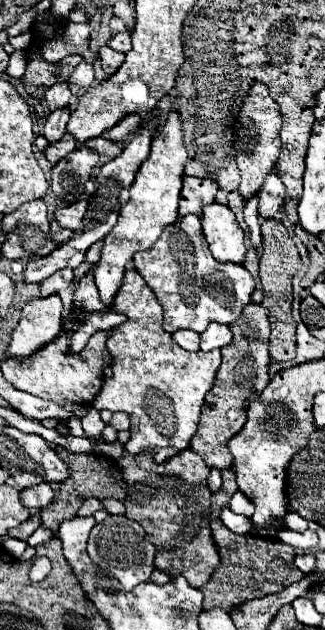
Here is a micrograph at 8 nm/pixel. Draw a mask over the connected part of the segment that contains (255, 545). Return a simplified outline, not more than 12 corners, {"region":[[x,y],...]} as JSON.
{"region":[[235,472],[211,494],[221,562],[199,590],[203,610],[231,614],[247,600],[299,582],[293,548],[233,534],[219,512],[237,492]]}

